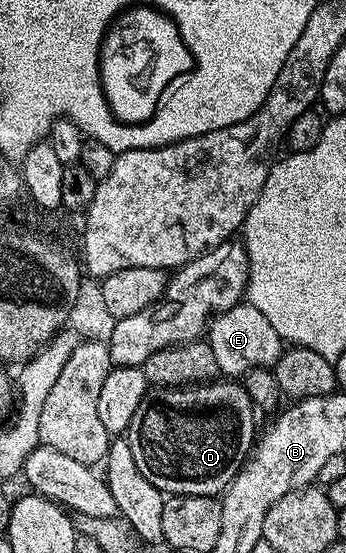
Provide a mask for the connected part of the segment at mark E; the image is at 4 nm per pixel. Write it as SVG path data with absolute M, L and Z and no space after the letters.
M250 302L234 304L233 307L212 315L205 333L205 340L211 345L213 358L219 366L220 373L227 378L239 378L256 370L274 369L285 351L285 342L277 334L277 330L273 330L273 326L269 326L269 318L265 318L261 314L261 310L257 310L257 306L253 306Z

